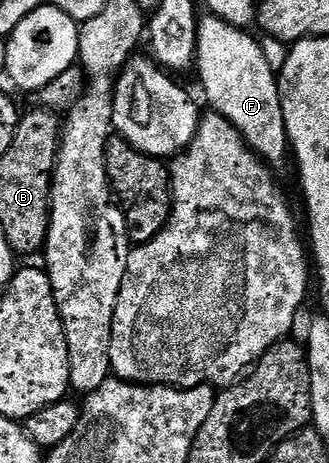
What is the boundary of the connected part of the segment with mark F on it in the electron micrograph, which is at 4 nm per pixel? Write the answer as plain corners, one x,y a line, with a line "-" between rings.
203,16
197,22
194,65
211,108
231,123
247,146
265,162
278,163
286,155
286,125
280,89
263,49
248,33
224,19

